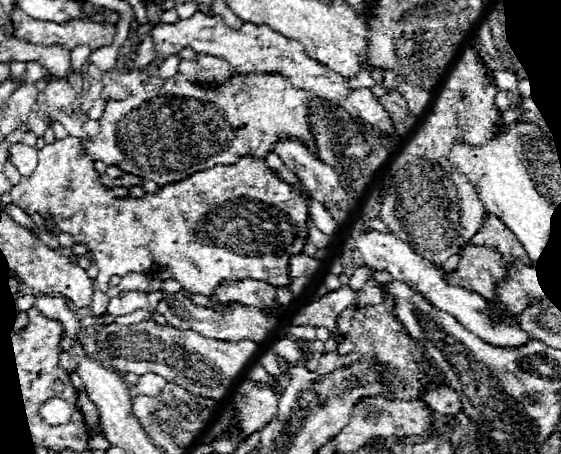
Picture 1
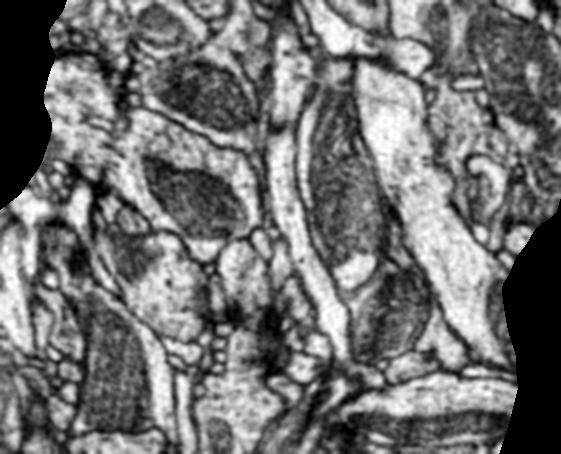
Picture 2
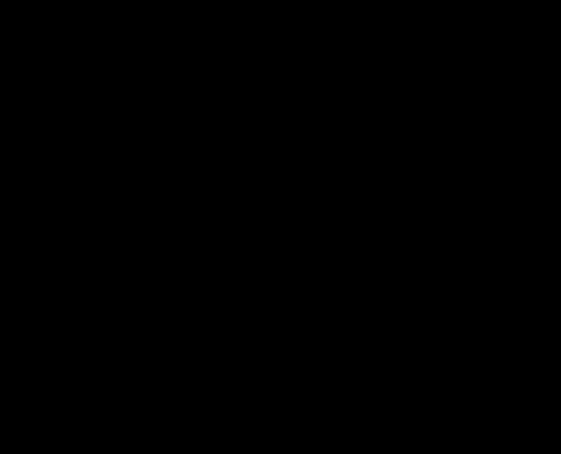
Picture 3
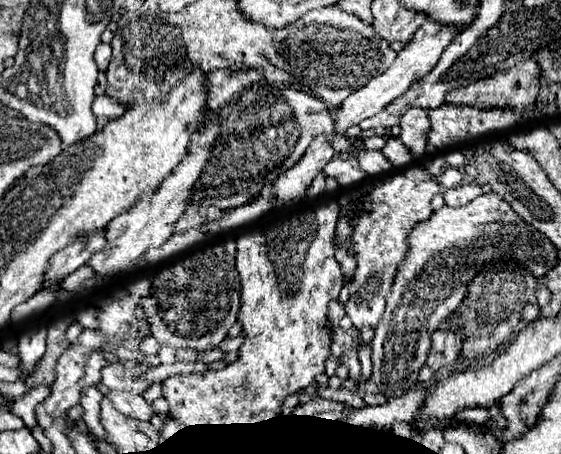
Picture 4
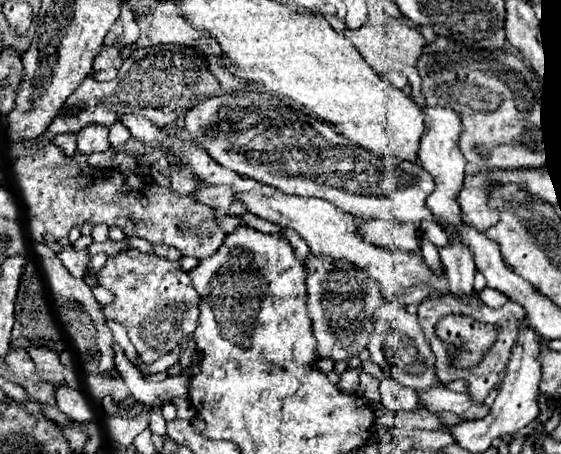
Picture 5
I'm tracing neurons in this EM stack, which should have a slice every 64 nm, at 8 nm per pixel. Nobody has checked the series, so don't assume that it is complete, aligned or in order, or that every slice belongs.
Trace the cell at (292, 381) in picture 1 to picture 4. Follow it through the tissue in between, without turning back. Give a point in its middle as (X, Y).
(519, 179)

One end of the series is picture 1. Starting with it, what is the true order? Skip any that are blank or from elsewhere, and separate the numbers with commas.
1, 4, 2, 5

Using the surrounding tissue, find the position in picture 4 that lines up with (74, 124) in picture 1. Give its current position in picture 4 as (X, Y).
(155, 376)

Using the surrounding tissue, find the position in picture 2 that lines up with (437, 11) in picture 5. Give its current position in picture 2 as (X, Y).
(507, 87)

